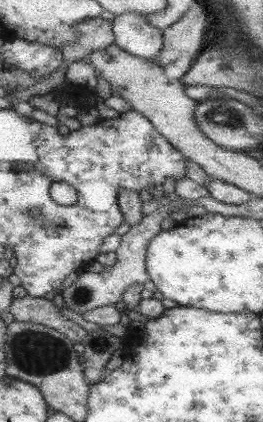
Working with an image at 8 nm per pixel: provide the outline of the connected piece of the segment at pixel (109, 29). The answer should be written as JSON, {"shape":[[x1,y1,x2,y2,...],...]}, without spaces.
{"shape":[[103,19,85,20,78,24,78,40,62,47,67,64,87,60,95,51,104,50,116,43,114,22]]}

